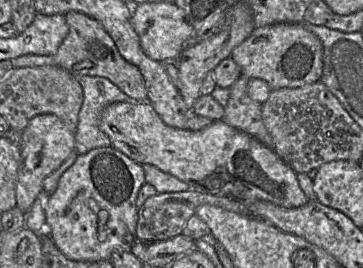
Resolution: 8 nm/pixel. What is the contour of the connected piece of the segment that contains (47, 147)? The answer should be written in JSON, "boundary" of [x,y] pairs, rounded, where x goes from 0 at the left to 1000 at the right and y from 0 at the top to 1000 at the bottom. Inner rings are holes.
{"boundary":[[[149,425],[91,437],[55,504],[58,616],[50,642],[44,743],[47,772],[74,795],[110,716],[118,675],[157,634],[207,560],[207,493]]]}

